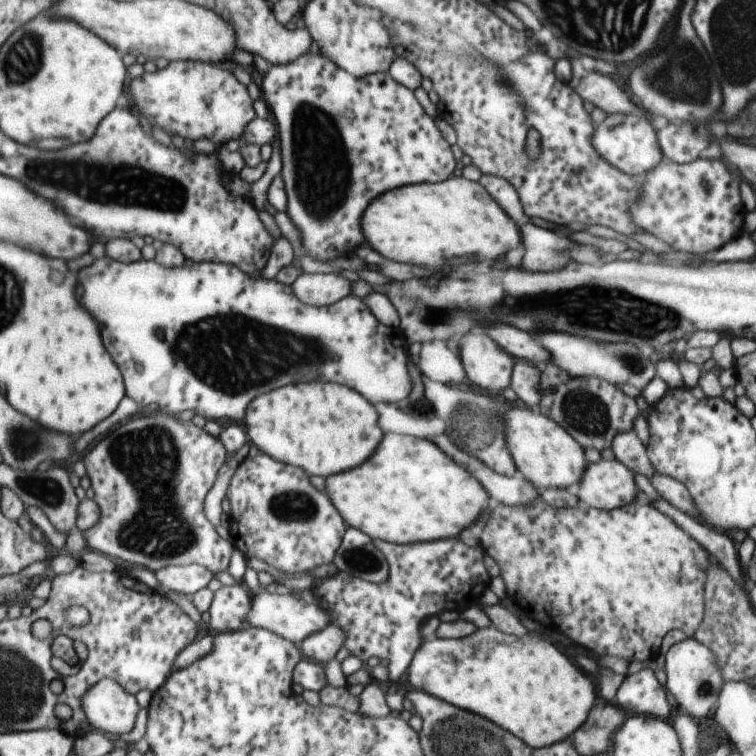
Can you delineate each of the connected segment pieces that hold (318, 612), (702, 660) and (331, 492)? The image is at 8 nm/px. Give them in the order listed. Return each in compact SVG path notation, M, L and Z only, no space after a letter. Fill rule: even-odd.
M258 588L251 595L251 604L249 605L248 623L251 627L257 627L268 630L271 634L281 636L293 644L298 645L309 634L315 634L323 630L329 624L329 618L321 606L309 604L301 597L287 594L269 594L266 589Z
M686 637L672 644L663 658L666 690L675 698L678 708L682 708L695 720L704 721L709 709L716 706L720 690L724 686L724 676L717 667L717 656L695 638Z
M398 433L385 434L385 438L381 438L381 446L377 446L377 454L367 458L361 466L324 479L325 494L329 495L329 500L350 527L357 528L371 539L398 545L458 537L461 530L473 528L479 516L487 514L489 505L492 505L483 486L435 444Z

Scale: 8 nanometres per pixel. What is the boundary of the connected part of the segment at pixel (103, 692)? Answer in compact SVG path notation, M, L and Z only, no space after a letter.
M104 678L83 698L83 708L97 731L125 734L135 728L139 714L137 696L117 680Z

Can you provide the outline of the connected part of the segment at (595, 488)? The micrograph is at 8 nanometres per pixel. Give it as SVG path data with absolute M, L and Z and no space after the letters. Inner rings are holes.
M614 458L587 464L576 485L576 496L587 507L613 510L631 504L638 489L633 472Z

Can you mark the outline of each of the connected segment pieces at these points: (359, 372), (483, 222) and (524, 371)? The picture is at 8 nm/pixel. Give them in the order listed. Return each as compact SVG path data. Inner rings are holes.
M101 258L101 260L95 260L93 266L89 268L83 268L81 270L81 292L79 292L79 298L81 298L81 304L85 306L85 310L89 310L89 314L93 314L93 318L97 318L101 322L101 336L105 338L105 348L109 350L109 354L113 354L113 358L117 358L117 364L121 366L121 370L125 370L125 384L127 384L127 390L129 390L129 396L141 404L141 406L151 406L151 404L159 404L165 412L169 410L169 414L181 414L185 410L199 410L199 414L207 416L207 418L213 418L213 420L241 420L245 416L245 410L251 404L253 398L257 398L259 394L263 392L269 392L269 390L263 390L263 388L277 388L277 386L283 386L283 384L293 384L293 382L309 382L309 380L321 380L321 382L341 382L345 386L353 386L353 390L361 390L361 394L365 394L365 398L369 398L369 402L399 402L399 400L405 400L407 394L409 394L409 376L407 376L407 368L405 368L405 358L403 354L399 358L393 358L393 352L387 352L387 344L389 340L393 338L390 328L385 328L383 324L379 324L379 320L373 318L373 314L369 311L369 308L362 299L349 295L348 297L341 298L340 301L334 302L329 306L307 306L307 304L301 302L299 298L291 291L288 285L277 282L274 278L265 280L259 275L248 276L244 272L241 272L239 268L231 266L231 264L225 264L225 262L207 262L207 263L193 263L191 266L181 266L179 268L167 268L161 266L155 259L152 261L141 259L141 262L133 262L133 264L123 264L123 262L117 262L112 258Z
M453 176L446 178L444 181L436 183L412 184L409 186L400 186L395 190L387 190L385 194L381 194L381 198L373 198L369 202L368 209L361 218L361 234L365 236L365 243L375 252L379 252L381 256L389 258L393 262L407 262L407 264L417 264L417 266L433 266L433 268L445 268L445 266L459 266L459 264L467 264L467 262L483 262L483 260L495 260L499 256L503 256L507 250L515 248L519 242L520 228L495 204L495 200L485 192L485 189L478 182L471 182L462 176Z
M516 360L512 366L508 387L529 409L535 409L539 404L538 380L537 367L531 366L531 363L526 360Z

